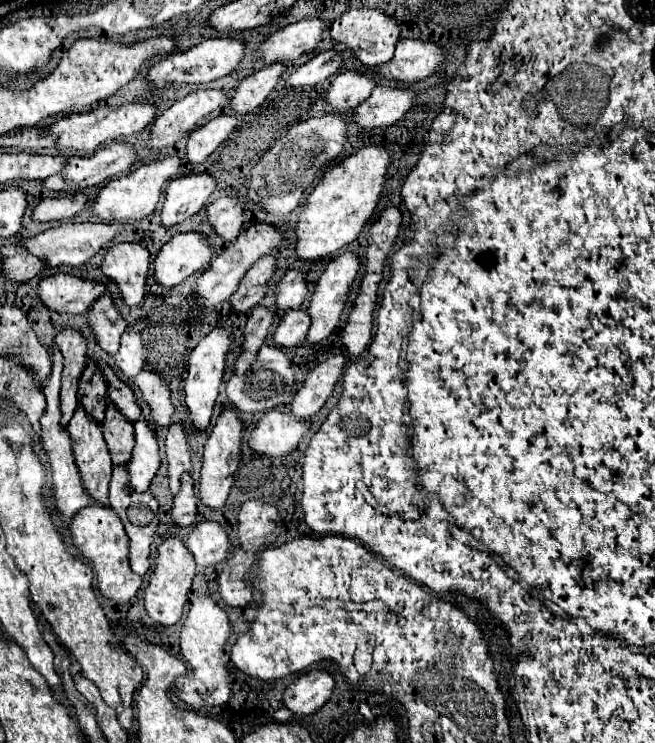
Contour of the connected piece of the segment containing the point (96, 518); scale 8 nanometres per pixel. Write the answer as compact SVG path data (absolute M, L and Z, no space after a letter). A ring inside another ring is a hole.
M97 503L87 505L79 513L75 513L71 521L71 533L73 543L79 547L81 555L93 563L97 587L105 597L117 603L127 603L137 595L143 581L129 569L129 537L125 533L125 527L121 525L121 519L117 517L117 513L113 513L111 507L103 507Z

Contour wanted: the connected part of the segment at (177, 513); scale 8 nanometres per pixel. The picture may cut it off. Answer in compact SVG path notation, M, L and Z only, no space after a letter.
M183 473L181 477L181 493L175 495L175 507L171 509L171 519L177 525L193 525L197 517L197 497L193 491L193 477L191 473Z

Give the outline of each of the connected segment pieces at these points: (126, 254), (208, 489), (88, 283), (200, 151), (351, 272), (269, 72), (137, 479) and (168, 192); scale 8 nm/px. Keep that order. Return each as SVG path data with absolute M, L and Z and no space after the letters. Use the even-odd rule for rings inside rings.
M119 243L111 247L101 263L103 275L115 281L127 305L139 305L147 293L151 251L141 243Z
M223 407L221 415L217 417L217 423L205 443L203 469L201 469L201 481L199 481L199 499L205 505L209 505L213 509L221 509L225 505L227 495L231 491L231 485L235 481L235 473L239 469L243 439L245 439L245 425L239 419L237 411L233 407Z
M57 273L57 275L49 275L49 277L41 279L39 297L49 309L55 309L57 313L87 313L93 307L93 301L97 301L105 293L105 289L107 289L107 285L103 281L81 279L75 275Z
M219 115L209 123L193 129L187 141L187 161L203 163L219 145L227 141L227 137L237 129L239 119L235 115Z
M343 251L329 261L325 273L317 281L317 287L315 287L313 297L309 301L309 307L307 307L307 311L311 315L311 329L307 333L307 343L319 343L321 339L329 337L337 329L339 317L345 309L347 295L351 291L351 285L353 285L357 273L359 273L359 267L361 267L361 257L355 251Z
M273 63L273 65L261 67L259 71L251 73L233 91L229 107L239 115L253 111L275 89L275 85L281 79L281 75L285 75L285 63Z
M139 419L135 425L135 449L133 457L127 463L131 485L135 491L145 491L161 467L161 453L157 443L157 433L149 421Z
M209 173L173 179L165 189L165 203L161 209L163 227L169 229L201 211L215 191L215 185L217 181Z

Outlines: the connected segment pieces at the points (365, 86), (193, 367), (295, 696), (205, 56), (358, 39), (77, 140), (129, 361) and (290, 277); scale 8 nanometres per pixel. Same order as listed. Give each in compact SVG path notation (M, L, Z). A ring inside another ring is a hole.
M345 71L331 81L331 87L327 89L325 97L335 111L343 113L347 109L355 109L361 101L365 101L375 85L377 77L373 73Z
M217 325L209 335L201 339L201 343L189 355L189 375L185 379L185 403L191 411L191 419L197 429L205 429L209 425L213 405L219 397L219 387L225 375L225 359L233 345L233 327Z
M311 669L287 687L283 703L297 715L311 715L329 701L333 687L335 679L329 669Z
M215 37L215 39L205 39L199 45L195 45L193 49L185 51L185 53L171 53L167 55L163 61L155 63L149 71L149 79L157 85L157 87L167 87L171 83L195 83L195 85L203 85L209 83L213 79L225 77L231 71L235 71L241 63L245 55L245 41L237 39L237 37Z
M353 9L353 11L343 13L331 25L331 37L343 43L345 47L353 49L355 57L363 65L379 65L379 63L391 61L395 47L399 43L399 35L401 35L399 23L381 9Z
M139 101L139 103L125 103L119 107L109 107L109 105L99 105L91 111L85 113L69 113L63 119L55 121L51 125L51 133L59 135L57 139L57 147L63 149L75 149L81 153L93 153L97 151L103 143L115 141L115 139L123 139L129 137L141 129L145 129L147 125L151 125L155 121L157 115L157 105L151 101Z
M125 331L121 337L121 347L113 359L125 377L135 377L145 363L145 343L141 335Z
M291 269L279 281L277 307L279 309L299 309L307 299L307 279L299 269Z

